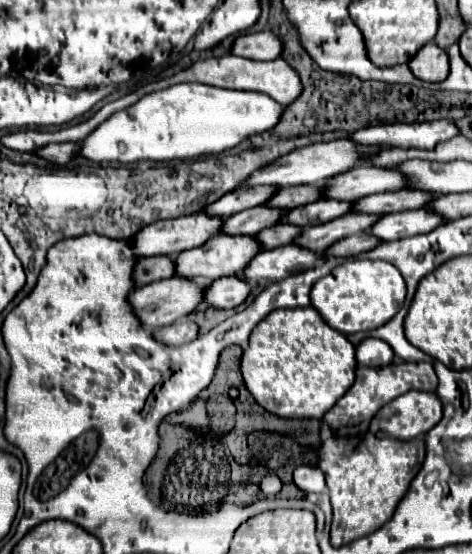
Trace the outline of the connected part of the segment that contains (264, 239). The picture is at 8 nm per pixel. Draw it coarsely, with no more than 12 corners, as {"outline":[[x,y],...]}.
{"outline":[[280,222],[258,232],[264,250],[292,244],[302,228]]}

